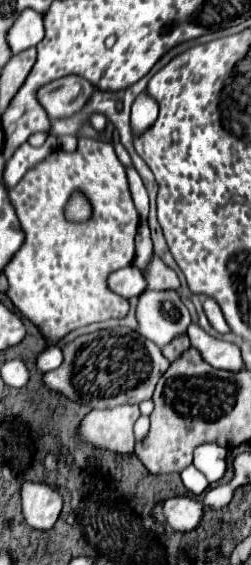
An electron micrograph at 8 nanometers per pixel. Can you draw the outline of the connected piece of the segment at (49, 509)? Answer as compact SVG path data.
M23 482L21 486L22 514L29 526L49 530L59 518L63 500L60 492L47 484Z

